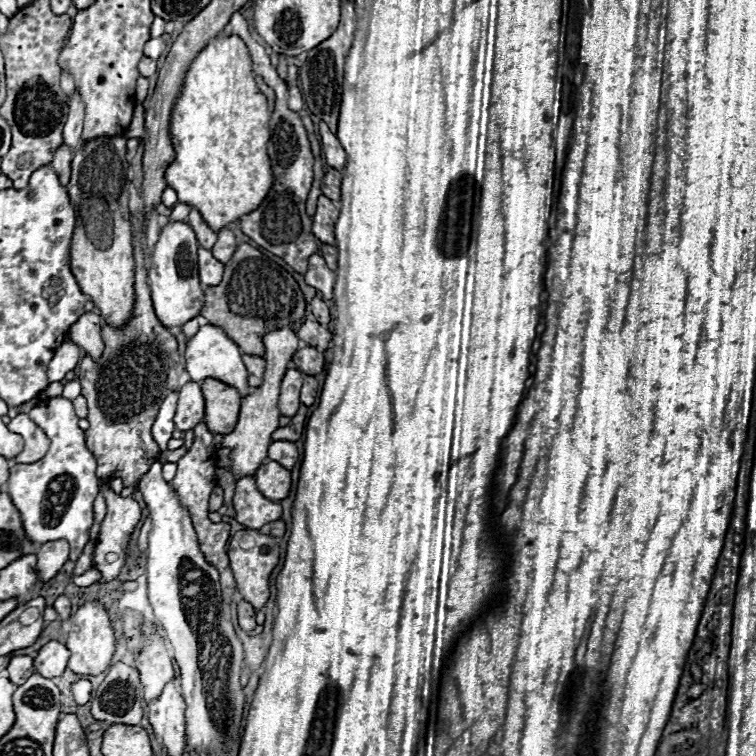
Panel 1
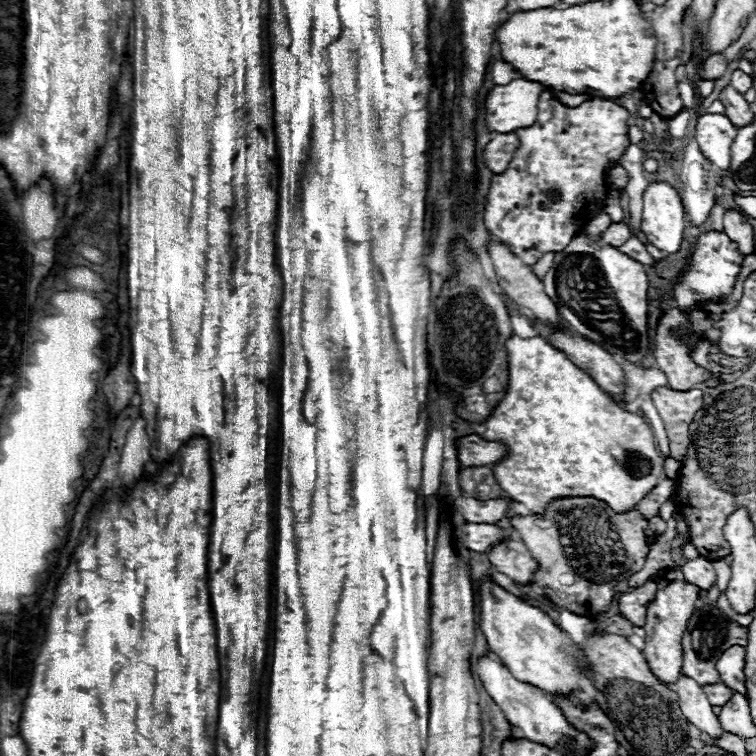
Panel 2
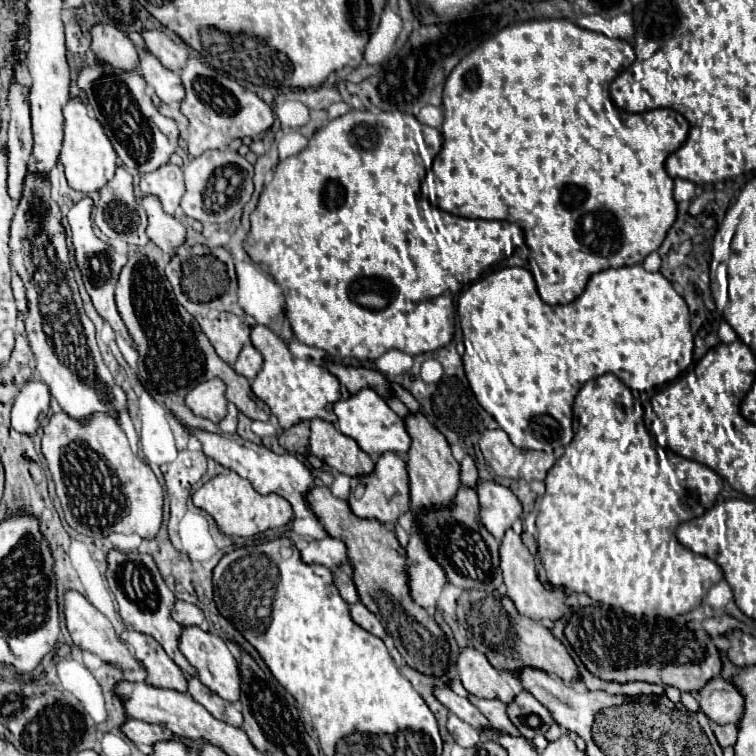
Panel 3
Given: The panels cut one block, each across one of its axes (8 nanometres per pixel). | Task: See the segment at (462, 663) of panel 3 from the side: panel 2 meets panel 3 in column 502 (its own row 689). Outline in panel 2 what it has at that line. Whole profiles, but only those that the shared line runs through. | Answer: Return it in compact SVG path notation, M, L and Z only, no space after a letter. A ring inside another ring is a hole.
M680 676L676 682L676 694L680 696L680 710L682 714L702 732L706 732L710 738L720 738L724 734L720 720L712 712L712 704L708 702L708 696L704 690L686 676Z

